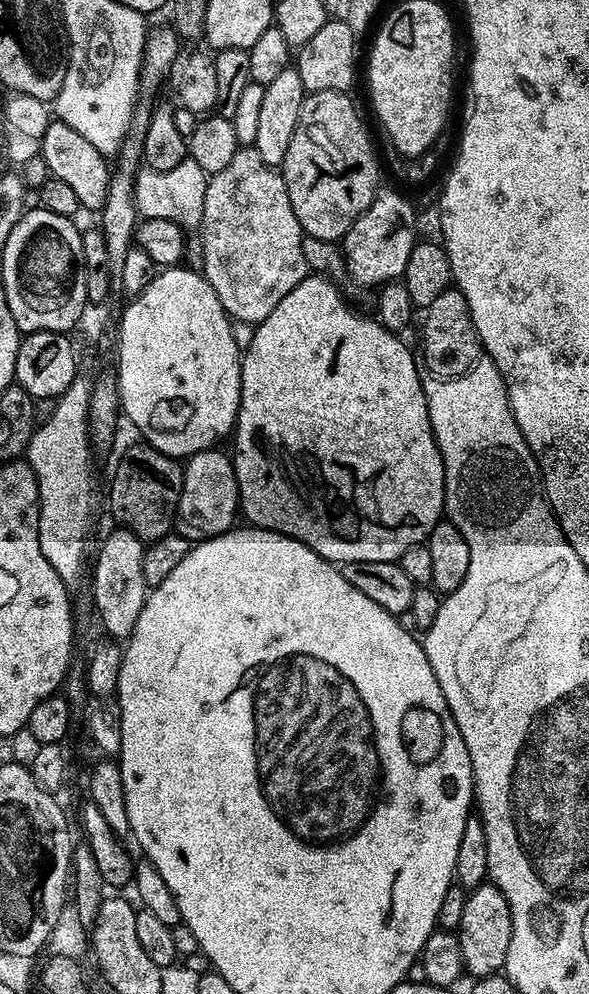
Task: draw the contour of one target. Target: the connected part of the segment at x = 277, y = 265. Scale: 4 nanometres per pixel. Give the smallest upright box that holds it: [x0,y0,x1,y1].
[200,146,309,326]

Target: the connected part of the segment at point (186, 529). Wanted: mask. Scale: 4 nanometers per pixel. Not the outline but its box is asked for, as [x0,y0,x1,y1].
[174,448,240,542]

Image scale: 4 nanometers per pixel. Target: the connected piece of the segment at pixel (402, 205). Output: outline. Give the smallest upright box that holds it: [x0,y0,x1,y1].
[342,186,416,284]

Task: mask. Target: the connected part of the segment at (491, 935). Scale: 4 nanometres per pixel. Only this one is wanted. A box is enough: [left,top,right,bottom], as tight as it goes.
[458,882,512,978]

